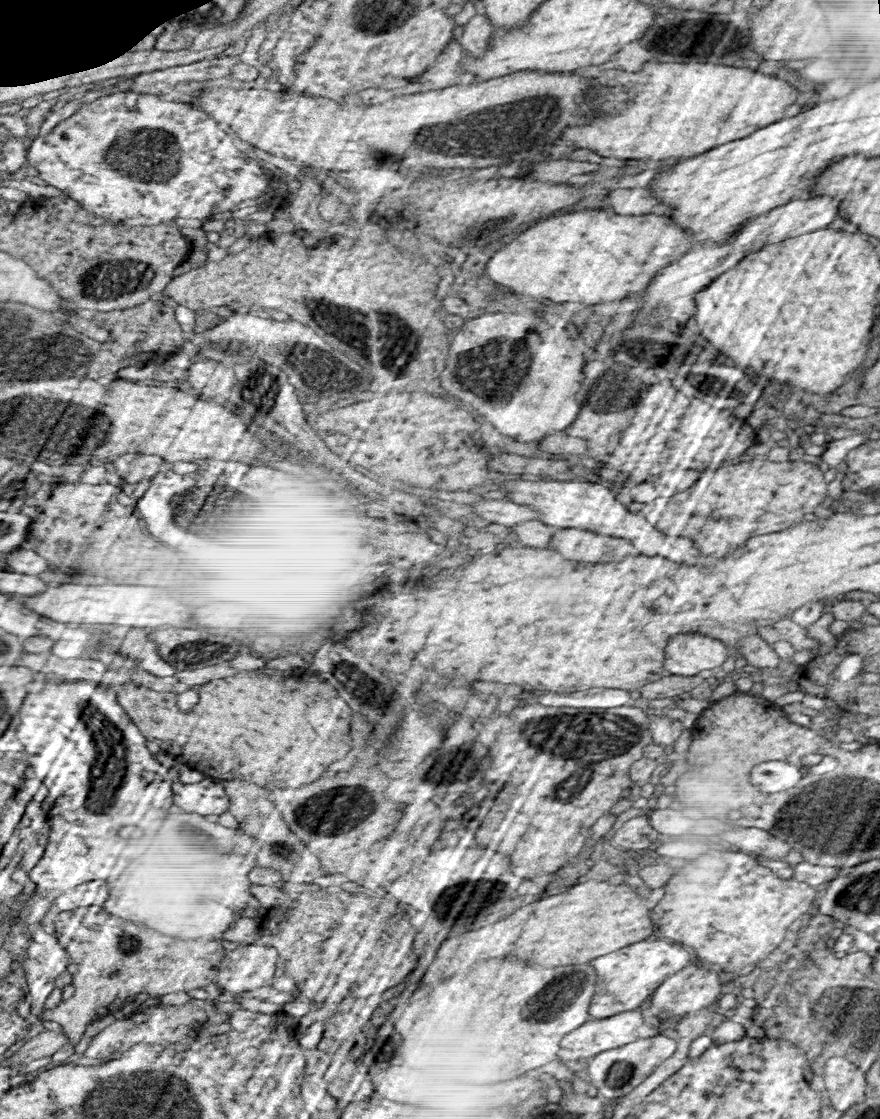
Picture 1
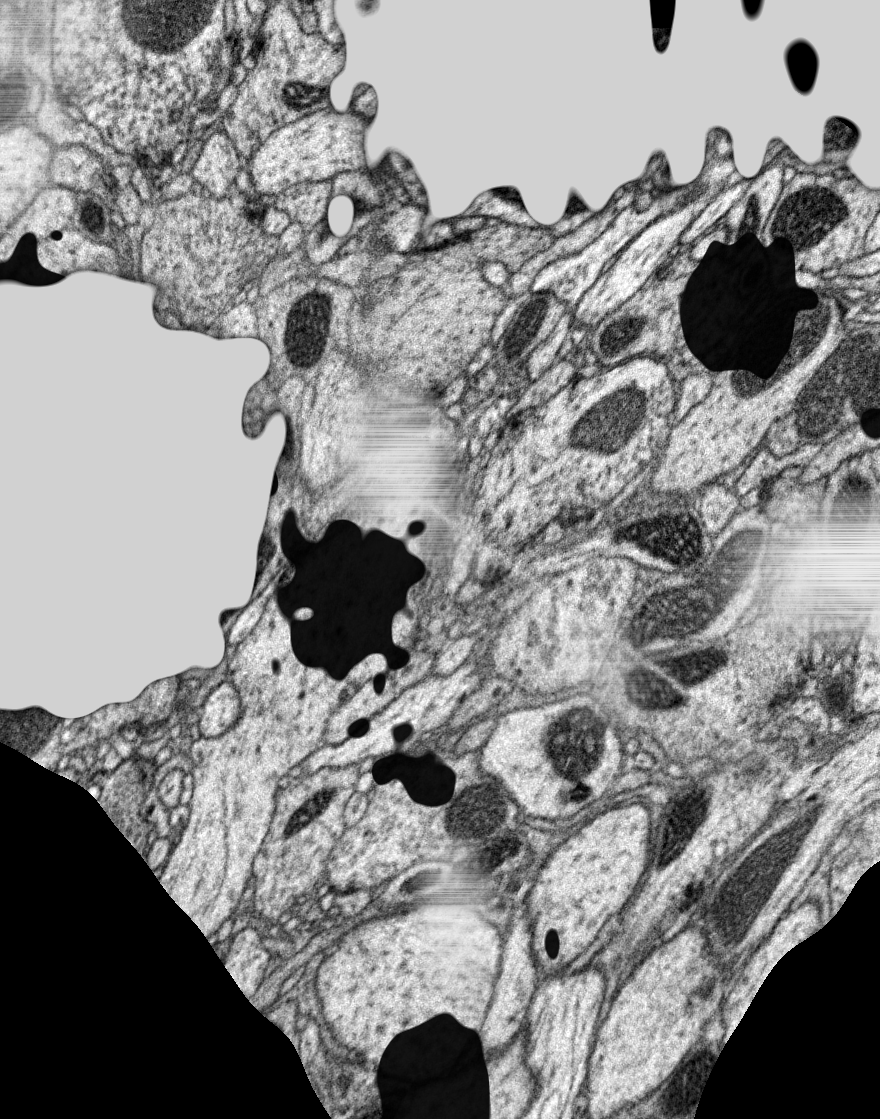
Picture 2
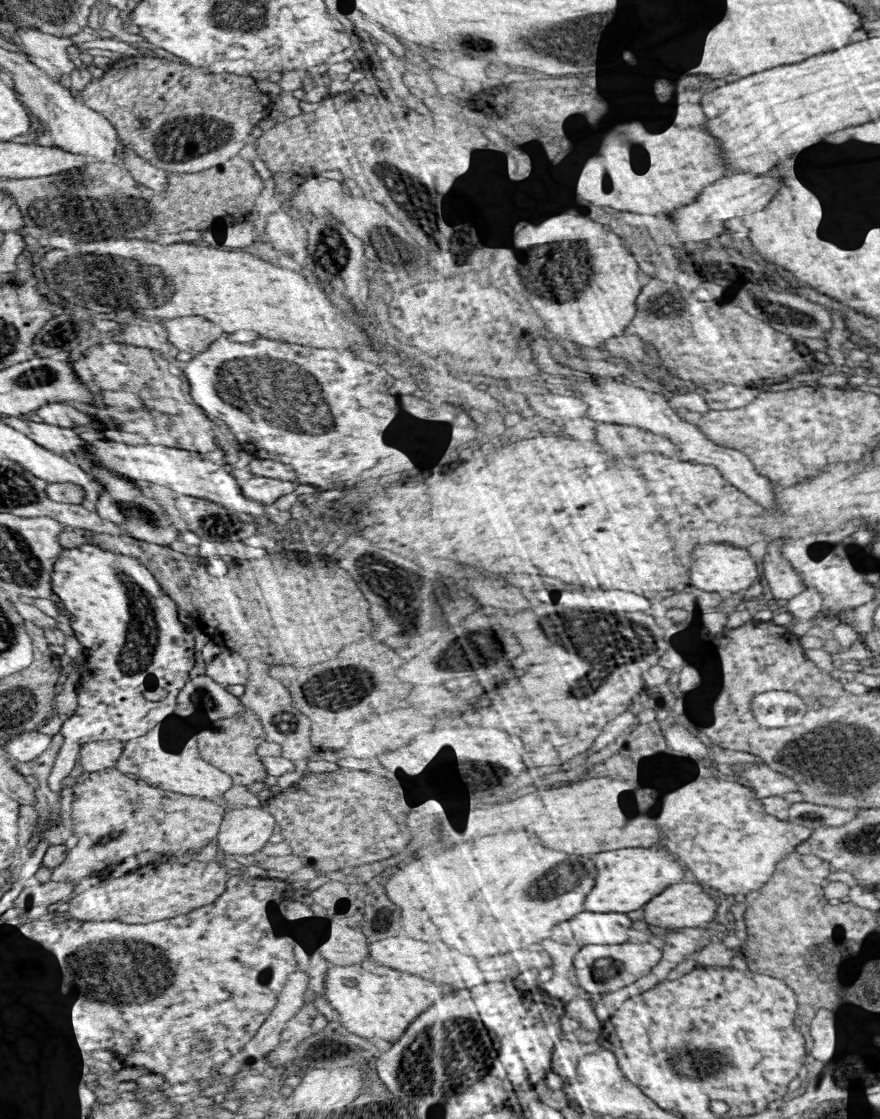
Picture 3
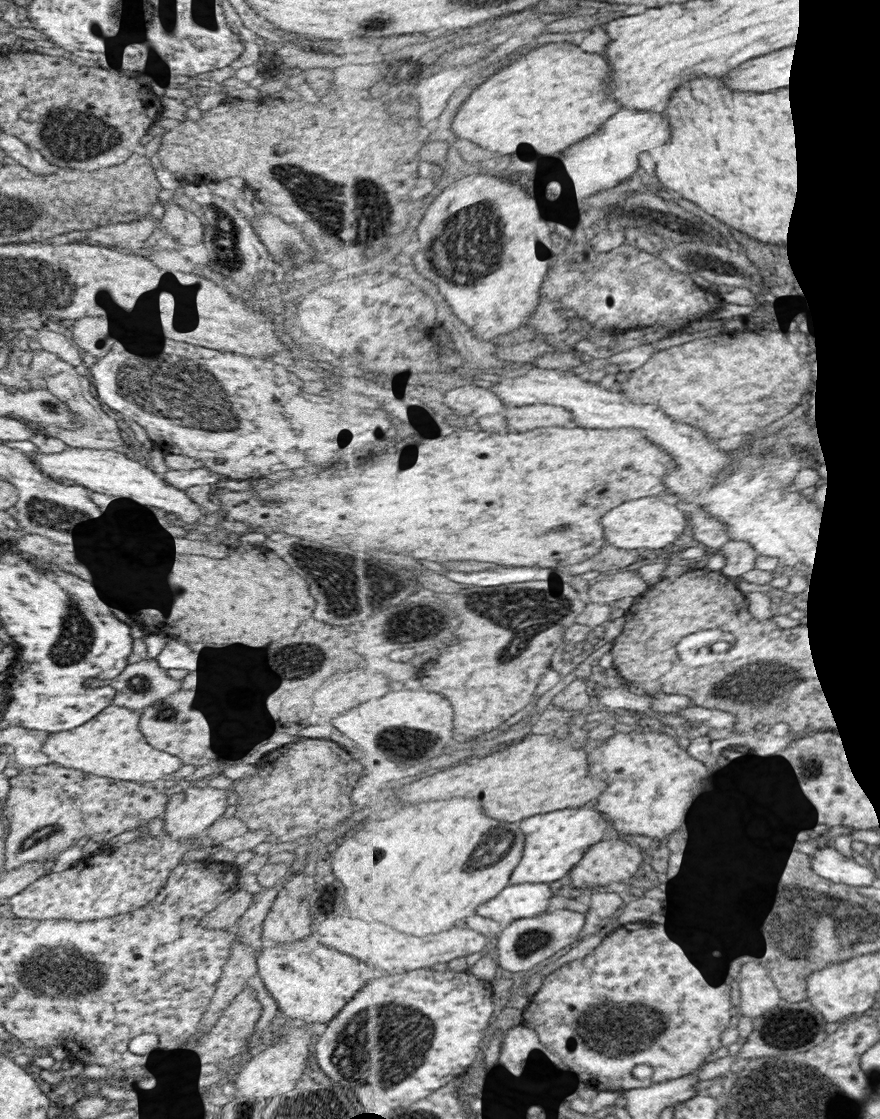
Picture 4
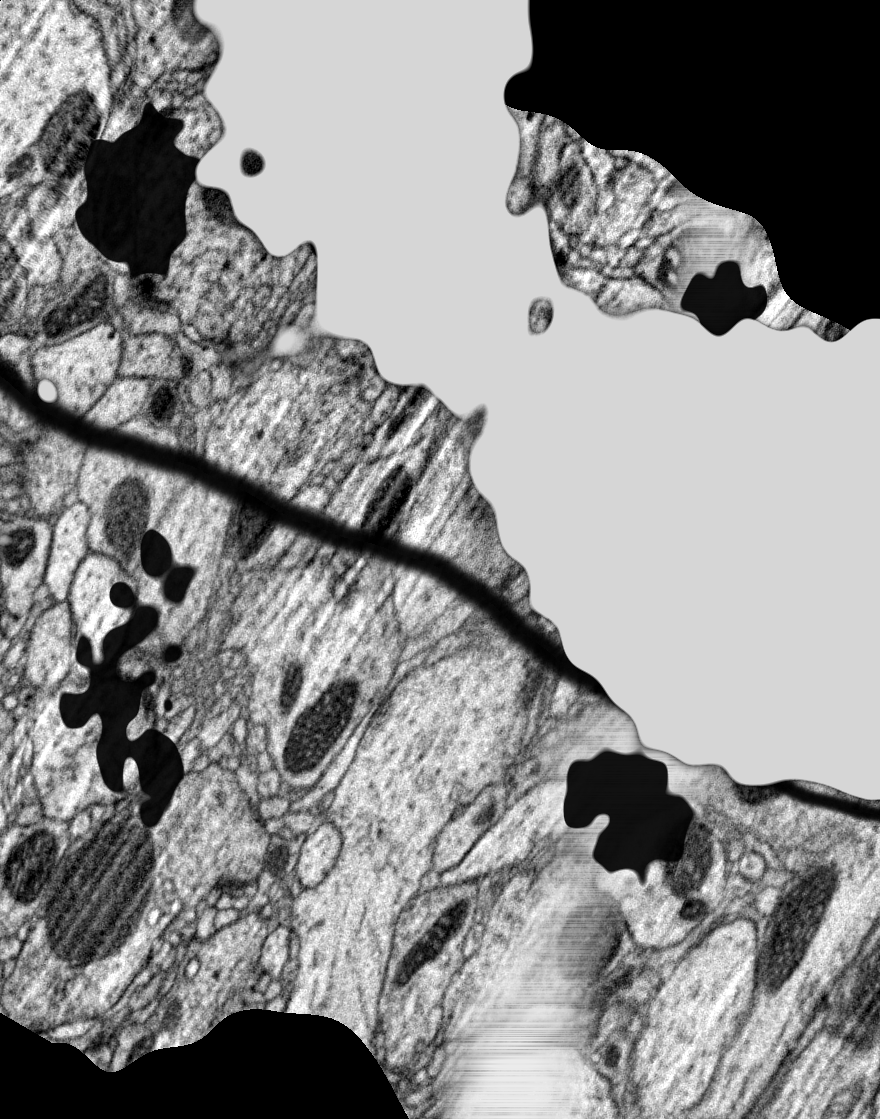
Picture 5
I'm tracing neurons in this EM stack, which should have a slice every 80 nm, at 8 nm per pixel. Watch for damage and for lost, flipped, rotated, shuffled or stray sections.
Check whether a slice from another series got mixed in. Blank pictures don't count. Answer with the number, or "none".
none

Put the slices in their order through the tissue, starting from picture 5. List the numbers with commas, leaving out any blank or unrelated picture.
5, 2, 1, 3, 4

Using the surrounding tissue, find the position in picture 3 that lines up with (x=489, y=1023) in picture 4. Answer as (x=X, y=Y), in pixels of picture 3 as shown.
(x=561, y=1039)

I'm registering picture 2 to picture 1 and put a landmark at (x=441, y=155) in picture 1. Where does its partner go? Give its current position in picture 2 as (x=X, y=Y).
(x=759, y=845)

